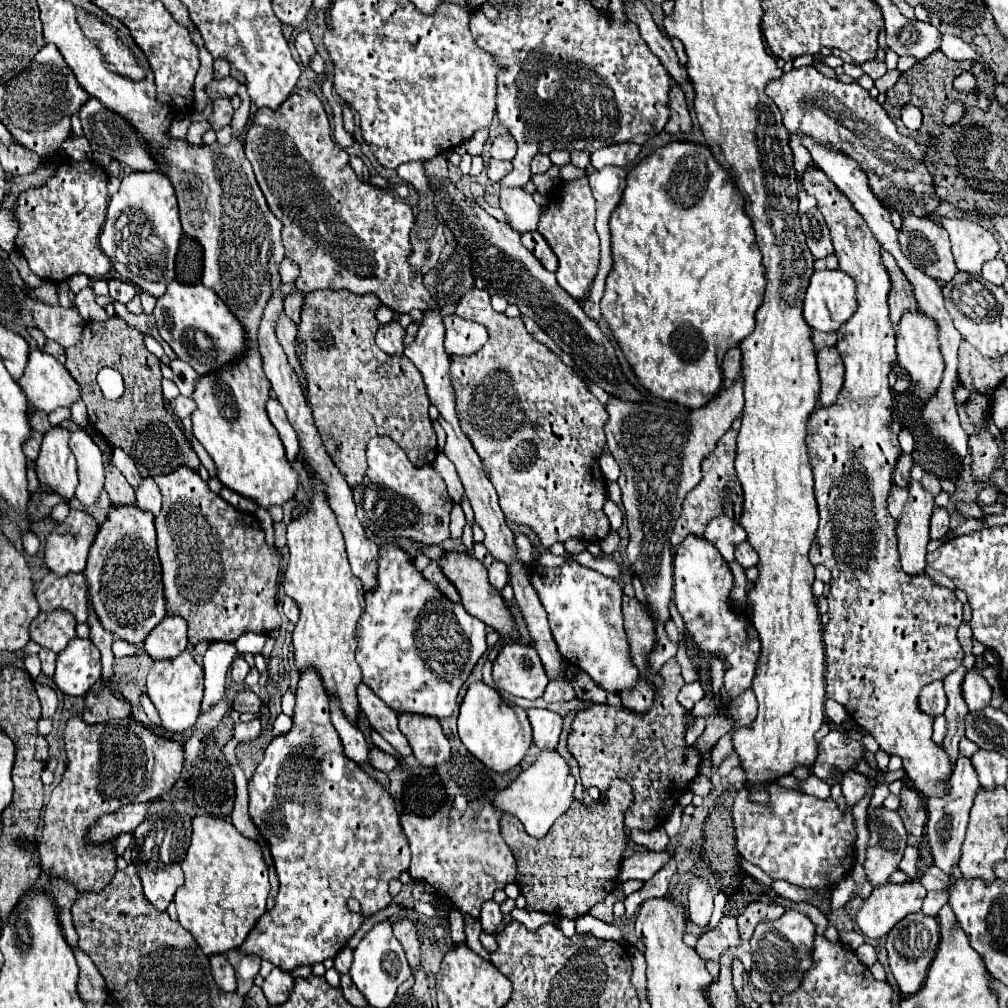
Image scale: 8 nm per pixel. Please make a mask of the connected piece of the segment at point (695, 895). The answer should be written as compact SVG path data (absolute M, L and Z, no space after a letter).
M694 877L688 893L688 919L700 927L706 927L712 915L712 901L714 893L706 879Z

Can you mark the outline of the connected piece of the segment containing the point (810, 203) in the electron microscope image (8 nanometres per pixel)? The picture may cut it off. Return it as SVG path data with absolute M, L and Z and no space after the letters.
M800 191L800 193L798 193L798 211L800 211L800 215L808 213L812 207L816 207L816 199L814 199L812 195Z

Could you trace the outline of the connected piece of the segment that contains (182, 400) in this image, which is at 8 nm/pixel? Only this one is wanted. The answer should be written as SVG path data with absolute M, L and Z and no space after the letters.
M178 395L176 399L172 399L172 401L170 401L170 407L172 407L174 415L178 415L180 419L184 419L184 417L190 417L190 415L192 415L192 411L196 409L196 403L194 403L194 399L192 399L192 397Z

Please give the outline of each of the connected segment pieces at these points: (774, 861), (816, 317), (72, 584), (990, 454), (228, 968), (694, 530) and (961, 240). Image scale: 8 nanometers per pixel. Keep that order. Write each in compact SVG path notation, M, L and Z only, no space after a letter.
M846 773L842 793L846 797L846 813L840 813L832 799L816 799L800 791L770 785L770 805L752 805L746 787L734 797L734 831L740 855L772 879L784 879L798 887L814 887L830 891L854 863L854 819L852 807L866 795L868 779L860 773Z
M814 271L804 299L804 319L816 331L838 331L856 311L856 285L844 271Z
M48 573L36 589L36 599L42 611L66 609L76 617L76 623L86 623L86 591L88 587L82 573L68 573L66 577L54 577L54 573Z
M982 429L978 435L970 437L968 445L972 447L972 473L978 479L986 479L990 477L990 473L994 471L994 467L1000 463L1000 449L994 441L994 437Z
M224 955L210 957L210 969L216 985L222 991L236 991L236 973Z
M730 429L728 433L722 435L722 439L718 441L714 453L710 453L710 457L706 457L706 463L702 463L702 481L692 489L692 493L686 497L684 501L684 509L680 519L676 521L674 533L670 537L670 545L680 545L682 539L686 539L686 535L704 535L704 529L708 525L708 521L712 517L724 515L722 509L722 501L726 499L726 483L728 481L736 481L736 471L734 471L734 457L736 457L736 437L738 431Z
M940 219L952 241L956 267L966 273L980 273L982 265L998 255L998 241L980 223L970 219Z

